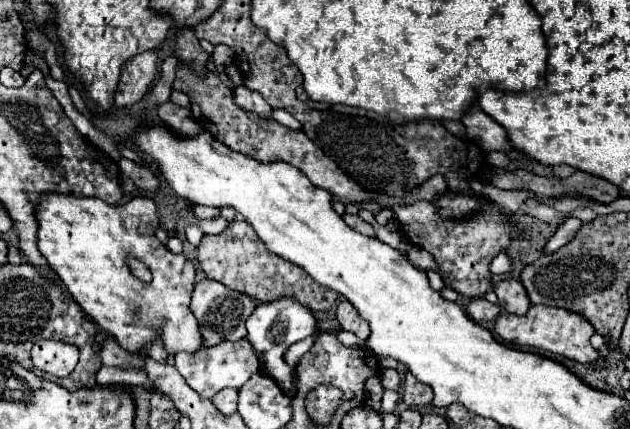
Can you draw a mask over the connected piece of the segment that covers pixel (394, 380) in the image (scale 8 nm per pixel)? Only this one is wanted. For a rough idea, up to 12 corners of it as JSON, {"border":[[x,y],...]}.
{"border":[[382,370],[380,384],[390,390],[400,390],[400,374]]}

